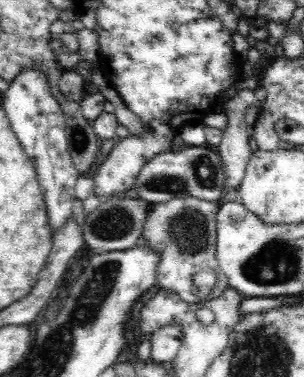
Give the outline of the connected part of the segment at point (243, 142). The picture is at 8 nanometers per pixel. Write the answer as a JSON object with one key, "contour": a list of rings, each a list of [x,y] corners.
{"contour":[[[243,89],[223,105],[227,125],[217,148],[221,156],[228,187],[238,190],[245,175],[245,168],[252,154],[248,133],[246,133],[246,108],[259,105],[254,90]]]}

